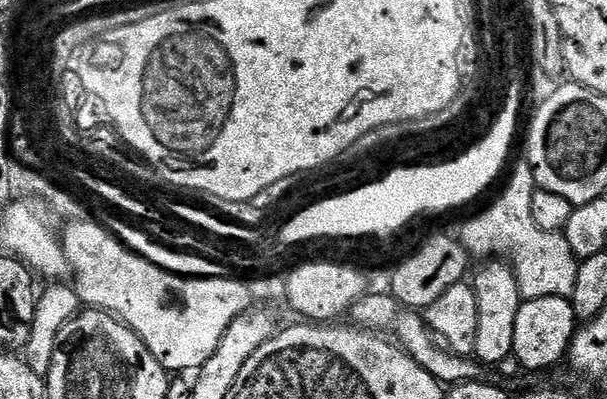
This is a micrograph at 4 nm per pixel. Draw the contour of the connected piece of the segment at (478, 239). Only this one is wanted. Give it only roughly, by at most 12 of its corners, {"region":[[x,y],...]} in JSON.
{"region":[[527,198],[461,226],[469,257],[507,262],[524,300],[571,297],[580,269]]}

